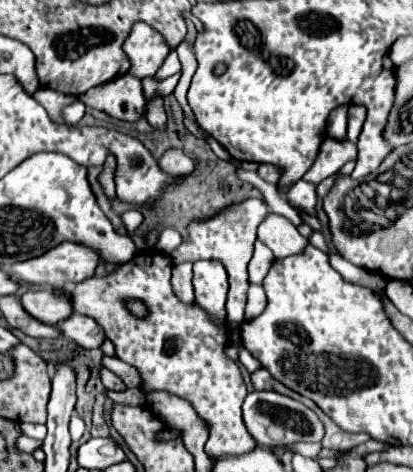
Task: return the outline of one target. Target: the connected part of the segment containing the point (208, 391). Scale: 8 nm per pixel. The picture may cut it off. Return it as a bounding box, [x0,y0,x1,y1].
[72,248,256,456]

